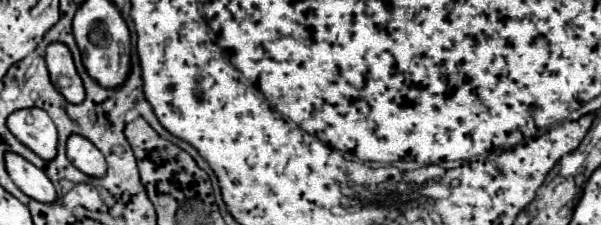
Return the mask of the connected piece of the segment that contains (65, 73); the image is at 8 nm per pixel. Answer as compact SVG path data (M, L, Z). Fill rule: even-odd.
M50 43L46 47L46 65L50 71L50 79L54 87L70 101L70 103L82 103L84 101L84 85L80 75L76 73L74 59L70 49L64 43Z

